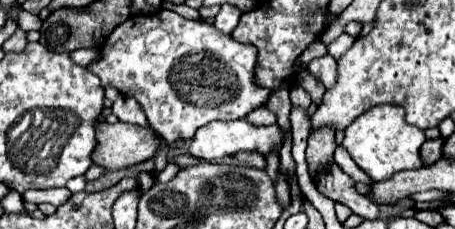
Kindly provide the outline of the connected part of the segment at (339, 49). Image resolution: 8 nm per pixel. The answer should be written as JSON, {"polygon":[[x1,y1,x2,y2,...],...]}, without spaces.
{"polygon":[[342,33,336,41,332,41,332,43,328,45,328,53,330,53,334,59,338,59,338,57,342,57,342,55,352,47,352,43,354,43,354,41,356,41,354,37,350,37,350,35]]}

